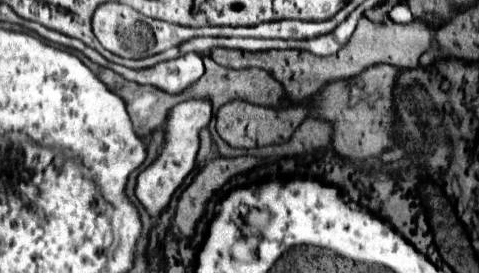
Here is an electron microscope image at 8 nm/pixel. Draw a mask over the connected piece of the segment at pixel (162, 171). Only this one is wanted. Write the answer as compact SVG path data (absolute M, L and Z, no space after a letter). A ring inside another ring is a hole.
M184 101L170 111L170 121L166 127L166 145L160 157L138 175L136 197L146 207L150 217L158 217L160 211L170 203L174 191L182 185L186 175L194 169L196 153L198 153L198 131L210 123L212 107L208 101Z

